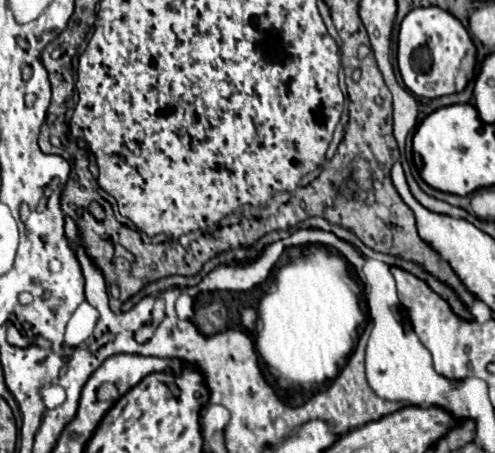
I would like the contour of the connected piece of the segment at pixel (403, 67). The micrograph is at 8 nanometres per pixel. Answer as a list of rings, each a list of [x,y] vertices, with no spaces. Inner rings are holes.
[[[440,7],[412,9],[398,33],[398,69],[404,85],[418,97],[436,99],[458,93],[474,77],[476,47],[464,25]]]

